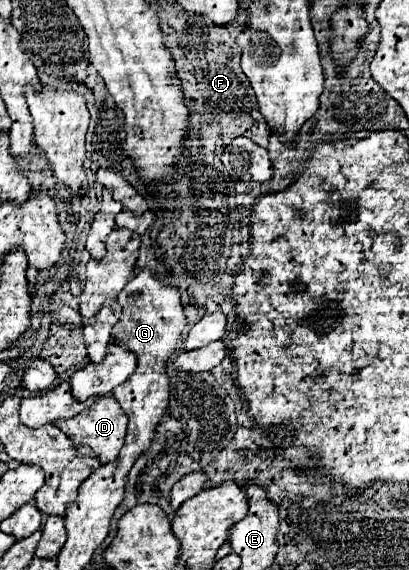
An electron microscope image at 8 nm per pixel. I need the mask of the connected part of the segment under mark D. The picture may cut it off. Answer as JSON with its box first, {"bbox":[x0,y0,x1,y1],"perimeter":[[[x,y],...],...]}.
{"bbox":[55,396,127,464],"perimeter":[[[101,396],[95,400],[91,408],[85,408],[81,414],[69,420],[57,420],[55,424],[61,428],[63,434],[67,434],[73,440],[75,446],[83,446],[83,444],[91,446],[91,450],[95,452],[101,464],[107,464],[117,458],[125,440],[125,432],[127,432],[127,416],[113,396]]]}

